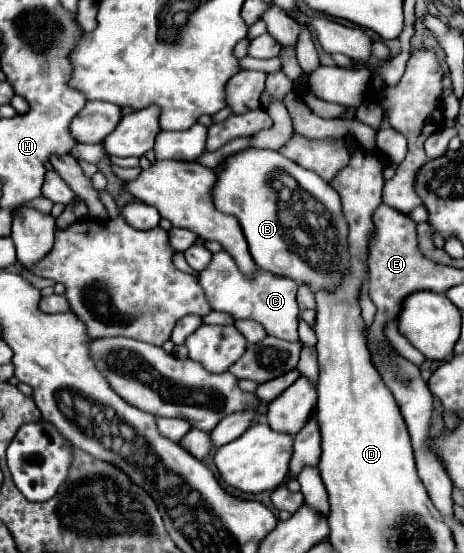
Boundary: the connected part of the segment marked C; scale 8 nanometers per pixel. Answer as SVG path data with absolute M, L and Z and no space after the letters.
M226 251L214 253L204 271L198 273L198 283L204 289L206 301L214 311L224 311L234 319L254 319L264 325L266 333L284 341L298 341L298 305L296 305L296 281L274 275L270 271L258 271L256 279L246 279Z

